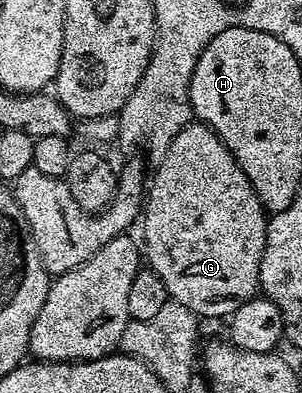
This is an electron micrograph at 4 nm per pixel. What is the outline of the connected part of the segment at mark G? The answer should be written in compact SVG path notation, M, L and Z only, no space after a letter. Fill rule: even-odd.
M192 123L184 127L173 139L173 143L163 154L163 162L154 170L155 178L150 178L149 188L145 193L145 208L141 213L145 261L154 273L165 283L170 300L183 304L189 311L203 319L223 319L240 309L246 301L256 296L259 289L259 264L263 258L263 248L267 238L268 214L259 202L251 180L243 174L243 169L235 162L235 157L223 146L223 141L213 132L209 125Z

